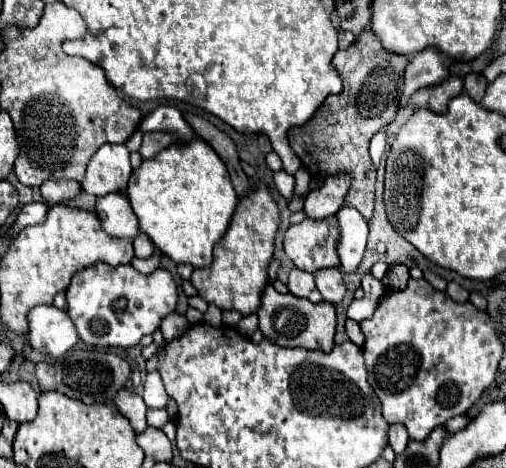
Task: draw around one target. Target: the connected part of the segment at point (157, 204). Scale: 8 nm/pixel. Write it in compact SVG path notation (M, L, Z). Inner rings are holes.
M196 138L190 144L172 144L152 160L144 160L138 170L132 172L128 182L128 198L138 218L140 230L152 240L152 244L176 264L192 264L194 268L206 268L212 262L212 248L226 234L230 220L238 208L238 196L234 192L226 164L214 152L210 144Z

